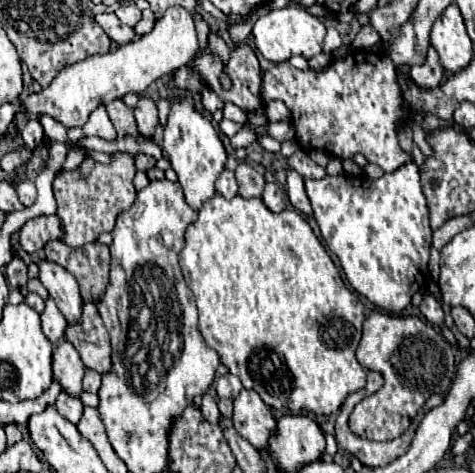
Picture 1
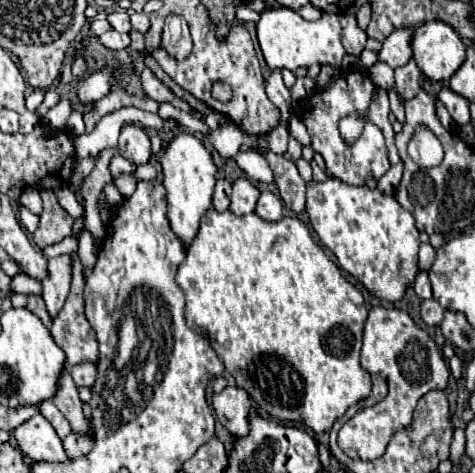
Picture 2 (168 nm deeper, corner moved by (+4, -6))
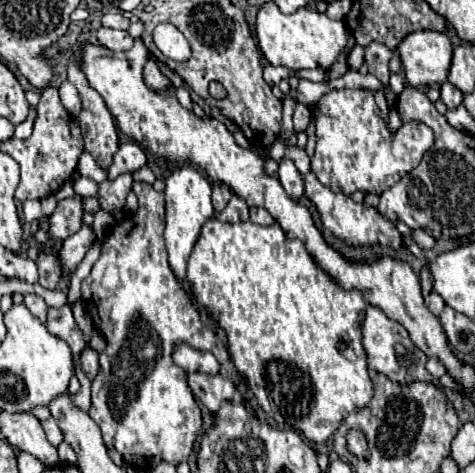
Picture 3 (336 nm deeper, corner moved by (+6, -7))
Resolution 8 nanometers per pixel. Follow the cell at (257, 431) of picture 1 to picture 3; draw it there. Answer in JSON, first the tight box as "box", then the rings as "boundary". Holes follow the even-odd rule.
{"box":[188,374,236,414],"boundary":[[[188,374],[188,386],[192,388],[194,396],[198,396],[200,402],[212,414],[216,414],[224,402],[230,402],[234,398],[234,392],[236,392],[234,382],[222,378],[220,374],[216,374],[216,376]]]}

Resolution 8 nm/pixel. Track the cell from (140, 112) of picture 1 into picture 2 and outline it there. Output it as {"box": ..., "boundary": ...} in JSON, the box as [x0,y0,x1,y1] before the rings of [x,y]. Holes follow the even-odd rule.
{"box":[118,125,150,165],"boundary":[[[126,125],[122,127],[120,139],[118,139],[118,153],[140,165],[140,163],[148,163],[150,159],[150,139],[146,137],[144,129],[140,125]]]}

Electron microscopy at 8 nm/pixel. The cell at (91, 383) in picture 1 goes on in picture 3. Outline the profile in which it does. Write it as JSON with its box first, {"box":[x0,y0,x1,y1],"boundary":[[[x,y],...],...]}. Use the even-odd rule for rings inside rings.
{"box":[80,350,100,380],"boundary":[[[84,350],[80,354],[80,366],[84,370],[84,374],[88,376],[88,380],[94,380],[98,370],[100,370],[100,364],[98,364],[98,352],[96,350]]]}

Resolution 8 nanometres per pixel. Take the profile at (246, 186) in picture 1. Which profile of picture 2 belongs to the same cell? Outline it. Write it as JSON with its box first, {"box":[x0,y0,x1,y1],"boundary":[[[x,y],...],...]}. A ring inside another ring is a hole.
{"box":[230,179,260,215],"boundary":[[[238,179],[232,185],[232,201],[230,201],[230,211],[234,215],[246,215],[252,213],[256,207],[260,191],[246,179]]]}

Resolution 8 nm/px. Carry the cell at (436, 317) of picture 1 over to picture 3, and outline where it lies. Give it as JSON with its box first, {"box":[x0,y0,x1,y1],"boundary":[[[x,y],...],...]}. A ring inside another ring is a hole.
{"box":[426,292,444,316],"boundary":[[[430,292],[430,296],[426,298],[426,306],[428,306],[428,310],[430,310],[434,316],[438,316],[438,314],[442,312],[442,308],[444,308],[444,300],[442,300],[436,292]]]}

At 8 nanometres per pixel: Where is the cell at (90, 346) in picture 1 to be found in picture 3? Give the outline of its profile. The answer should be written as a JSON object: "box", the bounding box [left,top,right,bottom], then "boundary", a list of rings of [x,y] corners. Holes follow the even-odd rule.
{"box":[46,304,86,356],"boundary":[[[64,304],[62,308],[50,308],[48,310],[48,320],[46,320],[46,328],[50,334],[62,338],[74,356],[82,354],[86,350],[86,340],[84,334],[80,332],[74,316],[72,316],[72,308],[68,304]]]}

